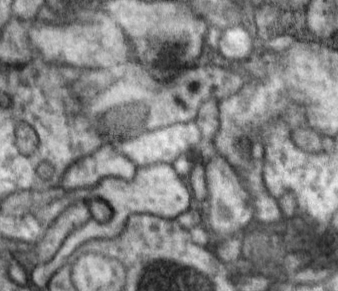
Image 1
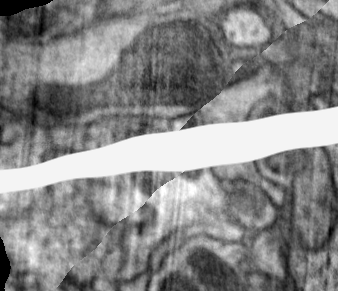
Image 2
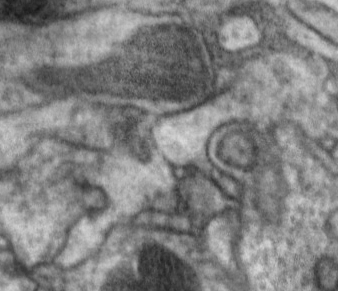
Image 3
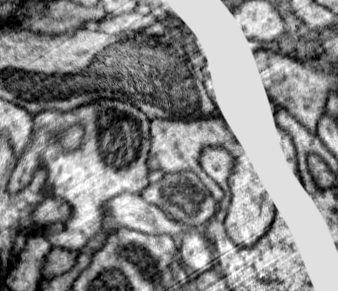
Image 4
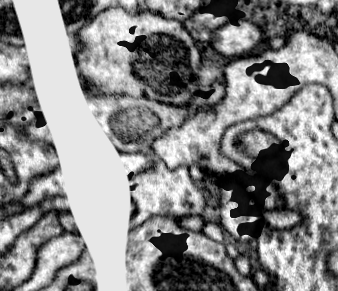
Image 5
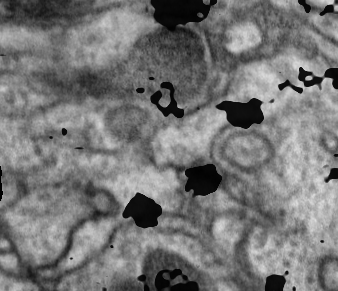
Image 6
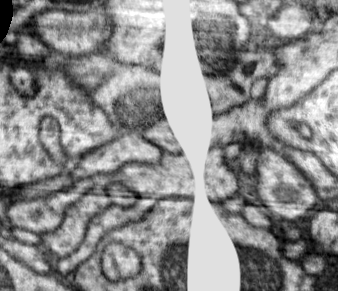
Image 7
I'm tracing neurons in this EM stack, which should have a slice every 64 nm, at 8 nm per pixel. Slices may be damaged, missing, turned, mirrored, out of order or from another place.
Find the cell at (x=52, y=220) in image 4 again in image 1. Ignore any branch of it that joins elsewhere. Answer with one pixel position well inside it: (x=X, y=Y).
(x=102, y=213)

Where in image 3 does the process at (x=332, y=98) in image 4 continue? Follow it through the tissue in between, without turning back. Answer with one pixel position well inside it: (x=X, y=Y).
(x=334, y=85)

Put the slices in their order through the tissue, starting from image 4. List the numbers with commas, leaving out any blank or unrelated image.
4, 2, 3, 6, 5, 7, 1

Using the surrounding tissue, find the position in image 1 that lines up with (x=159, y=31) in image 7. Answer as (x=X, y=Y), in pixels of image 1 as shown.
(x=142, y=46)

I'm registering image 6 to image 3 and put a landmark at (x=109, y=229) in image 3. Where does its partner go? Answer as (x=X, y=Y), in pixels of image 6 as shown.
(x=113, y=231)

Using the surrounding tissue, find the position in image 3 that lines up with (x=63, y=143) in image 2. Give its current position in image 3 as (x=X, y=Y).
(x=48, y=127)

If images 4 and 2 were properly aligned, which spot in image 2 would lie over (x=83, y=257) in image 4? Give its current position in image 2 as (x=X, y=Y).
(x=155, y=259)

